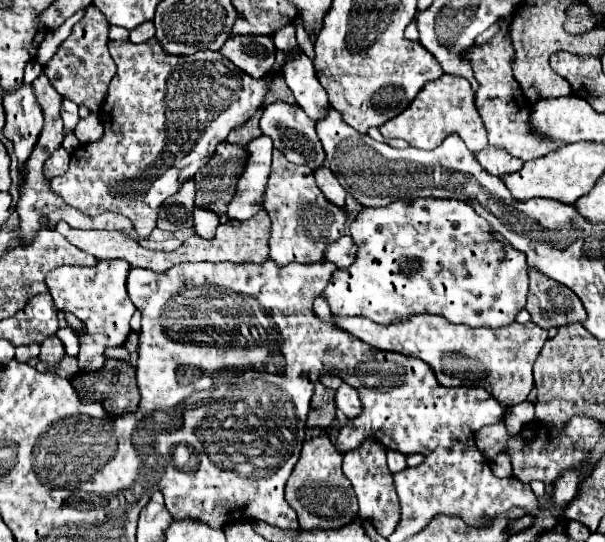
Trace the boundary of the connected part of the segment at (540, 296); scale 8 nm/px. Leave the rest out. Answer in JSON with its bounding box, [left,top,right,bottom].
[524,269,586,323]

